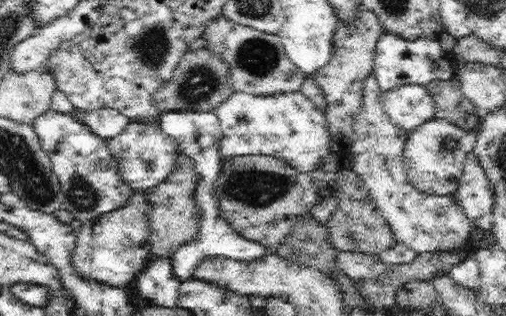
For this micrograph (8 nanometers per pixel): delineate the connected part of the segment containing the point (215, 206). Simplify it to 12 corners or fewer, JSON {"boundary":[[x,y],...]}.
{"boundary":[[215,111],[162,113],[192,159],[208,257],[261,262],[310,214],[341,158],[303,174],[273,155],[222,156]]}

